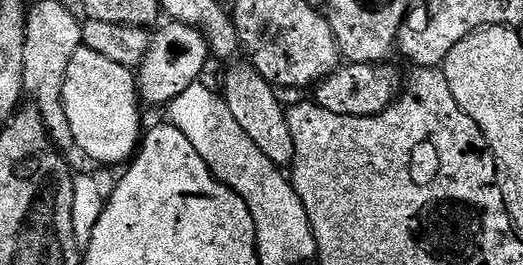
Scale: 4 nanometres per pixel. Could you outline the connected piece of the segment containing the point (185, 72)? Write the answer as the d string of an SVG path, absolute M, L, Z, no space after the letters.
M178 22L165 24L158 29L159 33L150 37L143 59L137 64L137 91L144 105L169 106L177 94L185 94L189 86L200 83L202 76L199 75L206 70L209 61L207 40L198 30Z

